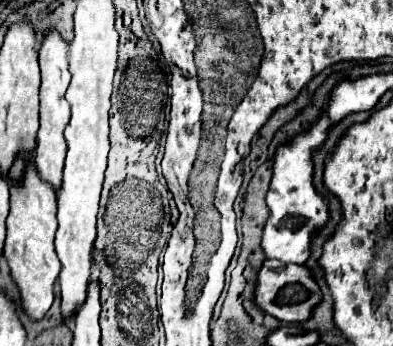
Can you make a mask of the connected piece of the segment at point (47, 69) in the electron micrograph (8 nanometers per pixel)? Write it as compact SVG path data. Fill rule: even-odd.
M51 28L47 30L41 50L39 50L39 64L41 64L41 88L39 88L39 132L37 132L37 150L35 150L35 164L43 180L51 182L55 188L61 186L61 172L63 160L67 152L67 144L63 138L63 130L69 122L69 104L65 100L65 90L69 86L69 44L63 36Z

